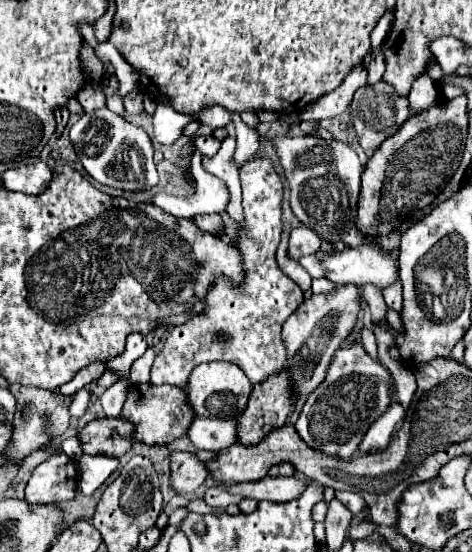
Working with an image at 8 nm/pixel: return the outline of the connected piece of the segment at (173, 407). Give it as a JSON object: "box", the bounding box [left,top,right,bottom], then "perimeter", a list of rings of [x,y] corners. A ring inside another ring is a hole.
{"box":[121,384,193,444],"perimeter":[[[131,384],[127,400],[121,410],[121,418],[133,424],[133,438],[145,444],[171,444],[187,432],[191,426],[193,410],[187,402],[187,394],[177,386],[153,386],[153,384]]]}

